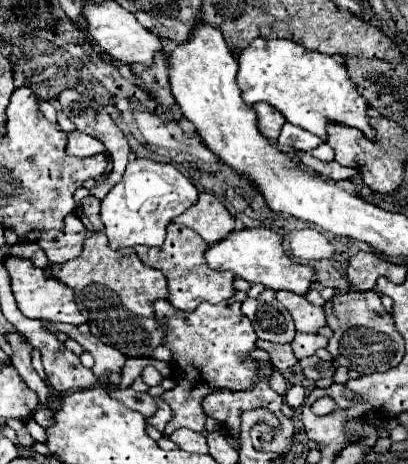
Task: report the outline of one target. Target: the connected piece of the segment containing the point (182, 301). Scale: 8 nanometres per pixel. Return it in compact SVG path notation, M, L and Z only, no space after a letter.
M170 223L166 229L166 241L160 247L134 247L136 255L140 257L140 261L152 269L160 269L166 279L168 279L168 287L170 287L170 303L176 309L182 311L194 311L200 303L220 303L230 299L236 293L234 287L234 279L236 275L232 271L214 271L208 267L204 253L208 249L208 243L204 239L200 239L200 235L196 235L196 231L184 227L184 225L176 225Z

